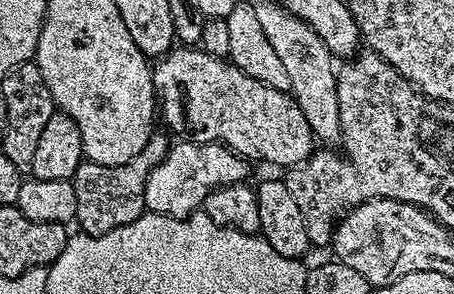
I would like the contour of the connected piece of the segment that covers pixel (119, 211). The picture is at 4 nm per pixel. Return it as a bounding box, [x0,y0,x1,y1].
[73,132,168,234]

